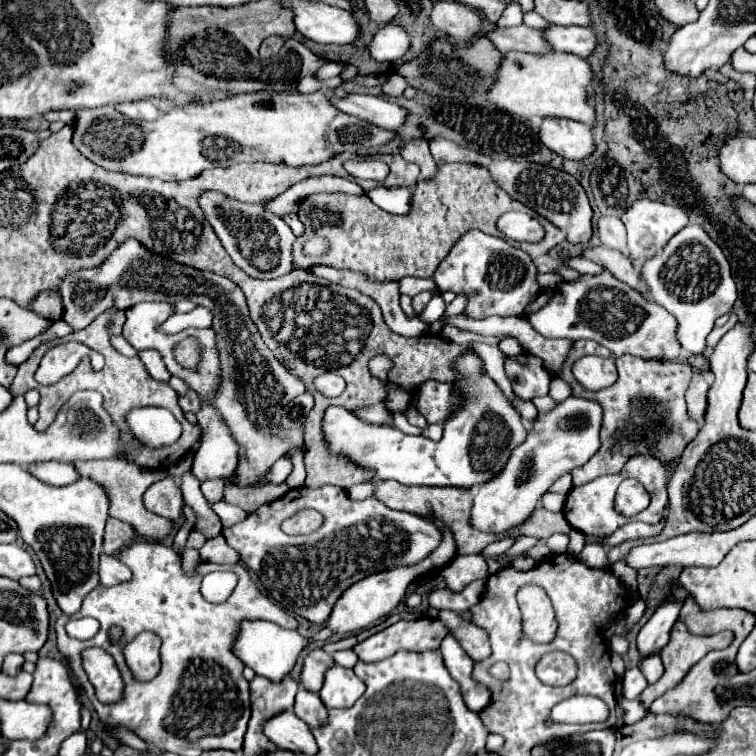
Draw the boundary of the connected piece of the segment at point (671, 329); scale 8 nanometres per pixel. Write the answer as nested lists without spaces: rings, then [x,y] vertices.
[[[606,269],[598,275],[580,275],[576,281],[560,283],[548,305],[530,313],[528,321],[548,339],[592,339],[608,347],[614,357],[628,353],[642,359],[674,361],[682,351],[676,341],[676,319]]]

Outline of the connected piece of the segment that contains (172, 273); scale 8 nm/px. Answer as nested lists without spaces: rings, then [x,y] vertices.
[[[128,237],[112,251],[112,255],[102,265],[68,273],[68,277],[64,277],[64,281],[60,283],[58,293],[64,301],[62,319],[74,329],[88,327],[100,313],[104,313],[104,307],[132,307],[134,303],[142,301],[188,299],[212,311],[212,329],[216,333],[216,349],[220,357],[220,389],[212,403],[218,407],[222,421],[228,425],[238,445],[240,457],[230,477],[202,483],[202,493],[210,503],[220,501],[224,495],[224,487],[228,485],[246,487],[254,481],[262,481],[264,473],[272,467],[276,459],[280,459],[290,447],[304,443],[301,428],[293,428],[286,433],[278,429],[282,407],[290,399],[298,397],[304,385],[300,379],[290,375],[264,345],[258,329],[254,329],[254,323],[248,315],[248,305],[242,291],[226,277],[208,275],[198,269],[184,267],[176,261],[154,255],[134,237]]]

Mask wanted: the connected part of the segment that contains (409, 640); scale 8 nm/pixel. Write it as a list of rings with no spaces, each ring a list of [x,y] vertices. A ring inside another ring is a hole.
[[[422,617],[416,621],[398,621],[388,629],[358,643],[354,647],[354,653],[358,655],[360,661],[382,661],[386,657],[392,657],[398,649],[410,651],[438,649],[446,633],[448,633],[446,625],[436,619]]]

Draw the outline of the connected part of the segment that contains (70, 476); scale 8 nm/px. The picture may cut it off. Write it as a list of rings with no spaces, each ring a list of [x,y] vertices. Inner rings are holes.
[[[58,461],[30,465],[28,471],[32,471],[34,475],[54,475],[54,479],[40,479],[40,481],[56,487],[73,483],[79,477],[73,465]]]

